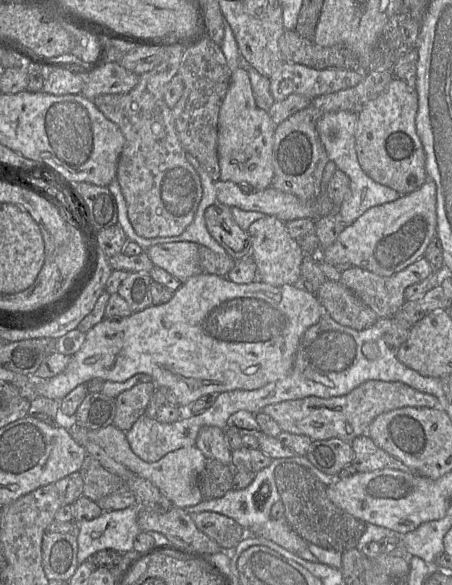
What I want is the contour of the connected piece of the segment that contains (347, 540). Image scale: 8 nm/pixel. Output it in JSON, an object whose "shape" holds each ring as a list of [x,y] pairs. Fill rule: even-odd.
{"shape":[[[294,456],[281,458],[277,470],[274,470],[286,521],[304,540],[323,549],[344,553],[356,548],[368,523],[353,517],[331,501],[326,485],[311,474],[315,474],[315,469],[305,456]]]}

